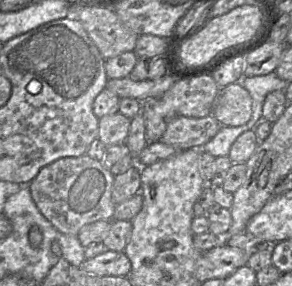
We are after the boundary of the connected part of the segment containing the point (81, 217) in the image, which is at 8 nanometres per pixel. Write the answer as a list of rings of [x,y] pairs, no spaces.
[[[85,154],[63,157],[44,166],[28,186],[33,201],[46,219],[60,232],[77,236],[87,224],[112,220],[116,205],[112,199],[114,177],[101,161]]]

